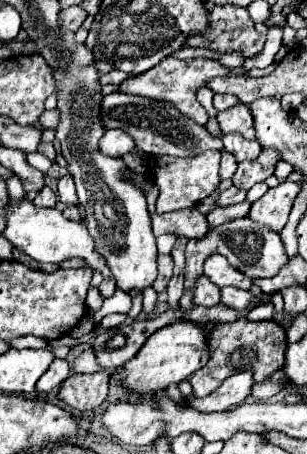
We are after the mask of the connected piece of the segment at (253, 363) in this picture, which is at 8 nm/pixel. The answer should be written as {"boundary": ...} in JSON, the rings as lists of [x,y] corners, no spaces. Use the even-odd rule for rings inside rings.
{"boundary":[[[239,318],[235,322],[225,322],[225,324],[215,322],[215,324],[205,324],[201,328],[205,328],[209,334],[207,346],[211,350],[209,350],[209,362],[187,378],[193,386],[193,396],[211,394],[215,388],[219,388],[219,384],[225,378],[241,370],[251,370],[253,382],[259,384],[259,382],[269,380],[277,370],[283,368],[287,336],[285,336],[285,328],[273,320],[249,322],[245,318]]]}

